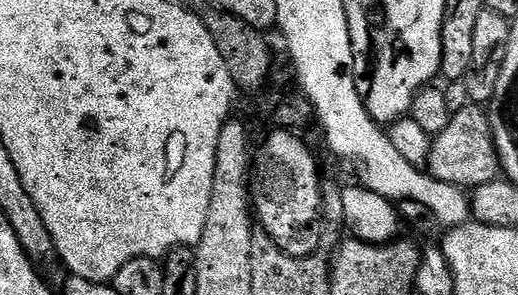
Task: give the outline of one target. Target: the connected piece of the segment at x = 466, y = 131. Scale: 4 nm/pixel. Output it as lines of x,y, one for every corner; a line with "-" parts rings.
469,103
461,110
453,112
446,129
433,136
426,169
436,180
465,189
488,184
499,176
499,152
493,141
492,126
487,112
479,104

